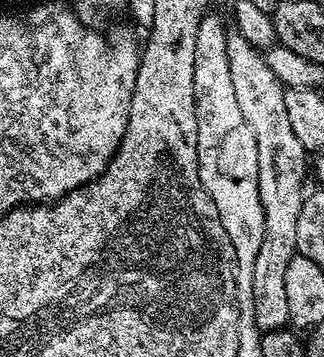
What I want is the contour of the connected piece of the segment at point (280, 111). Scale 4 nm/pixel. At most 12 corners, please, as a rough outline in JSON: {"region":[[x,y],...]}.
{"region":[[240,32],[230,82],[254,142],[264,233],[252,271],[261,333],[285,327],[306,153],[285,87]]}

